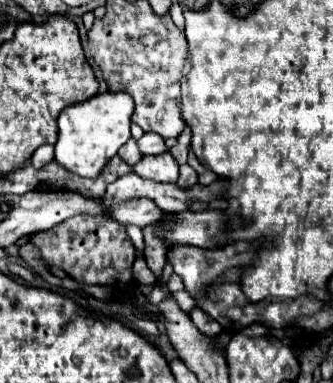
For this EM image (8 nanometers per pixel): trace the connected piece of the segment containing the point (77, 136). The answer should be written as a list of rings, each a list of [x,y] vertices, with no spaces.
[[[99,93],[83,103],[69,105],[59,115],[59,139],[55,143],[55,161],[79,177],[97,177],[105,163],[117,155],[119,147],[131,137],[129,125],[133,99],[127,93]]]

